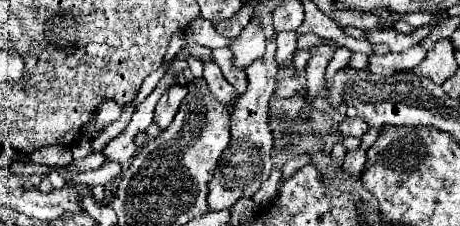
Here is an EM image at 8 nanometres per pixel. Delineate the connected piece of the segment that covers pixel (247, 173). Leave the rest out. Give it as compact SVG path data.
M267 41L267 53L263 55L263 59L251 63L245 69L249 85L247 91L239 95L231 111L231 143L223 151L219 165L213 173L213 179L209 181L209 197L207 197L209 209L229 209L237 199L253 197L253 193L259 191L261 183L267 181L271 173L273 135L267 127L267 119L269 119L269 97L275 89L275 77L279 69L273 55L275 43Z

